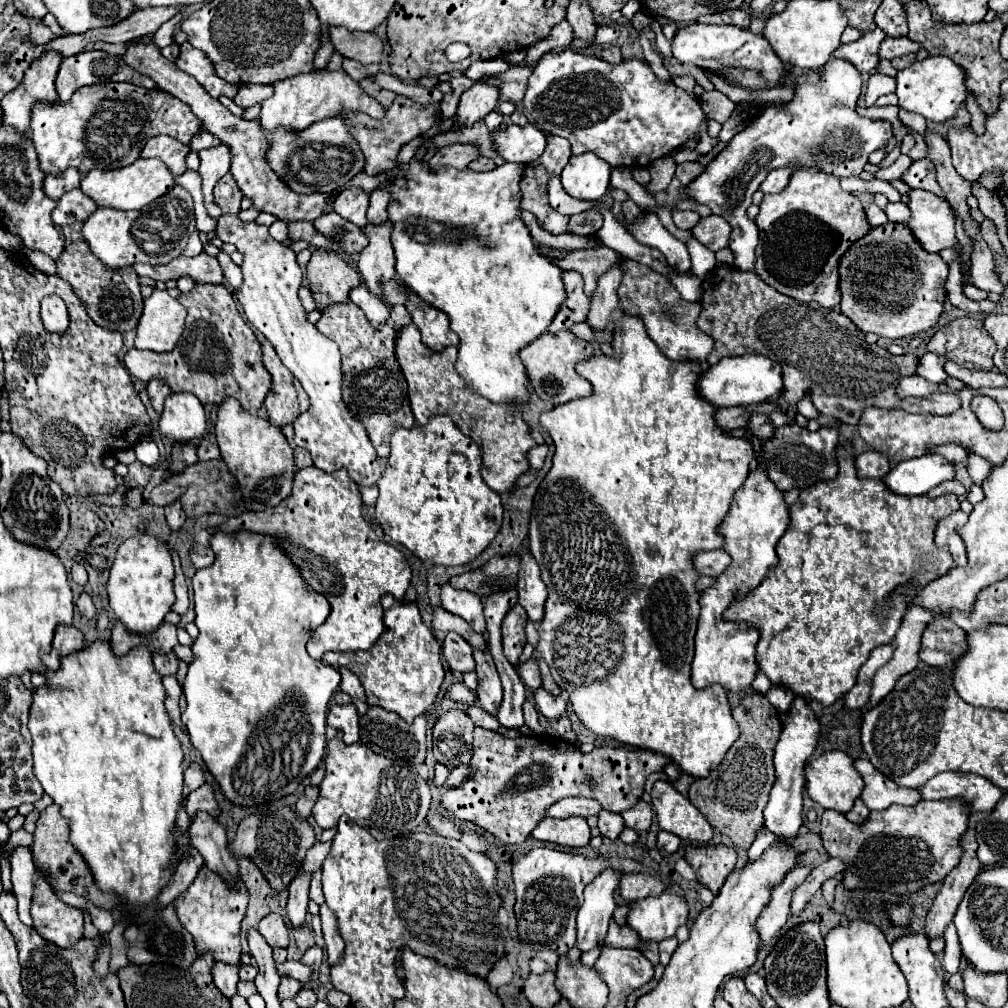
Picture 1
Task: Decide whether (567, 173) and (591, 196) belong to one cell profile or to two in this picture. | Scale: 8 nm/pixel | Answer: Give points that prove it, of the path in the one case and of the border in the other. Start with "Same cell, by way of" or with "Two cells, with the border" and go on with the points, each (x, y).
Same cell, by way of (593, 181)

